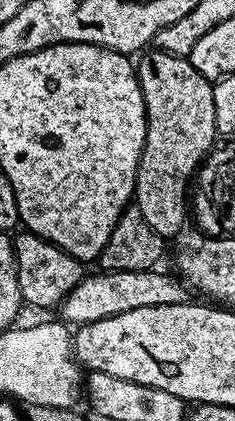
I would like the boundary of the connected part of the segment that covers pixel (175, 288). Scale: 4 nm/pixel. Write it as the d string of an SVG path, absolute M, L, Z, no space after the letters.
M161 269L116 272L102 270L98 274L87 273L72 292L62 301L60 318L71 327L87 326L108 316L120 316L120 312L132 312L132 308L156 308L164 304L180 304L187 301L188 287L173 273L161 274Z

